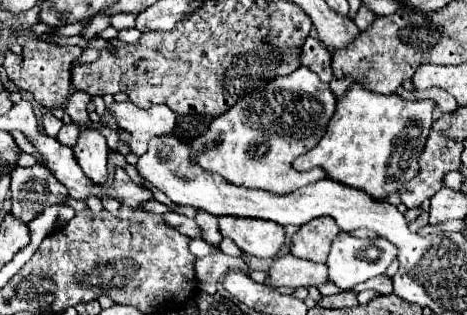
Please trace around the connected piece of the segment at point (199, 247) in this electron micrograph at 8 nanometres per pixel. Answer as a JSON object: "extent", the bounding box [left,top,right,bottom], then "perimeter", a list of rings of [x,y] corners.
{"extent":[189,238,219,257],"perimeter":[[[195,238],[189,241],[189,251],[191,251],[195,257],[201,257],[201,255],[219,253],[219,248],[205,243],[202,239]]]}

